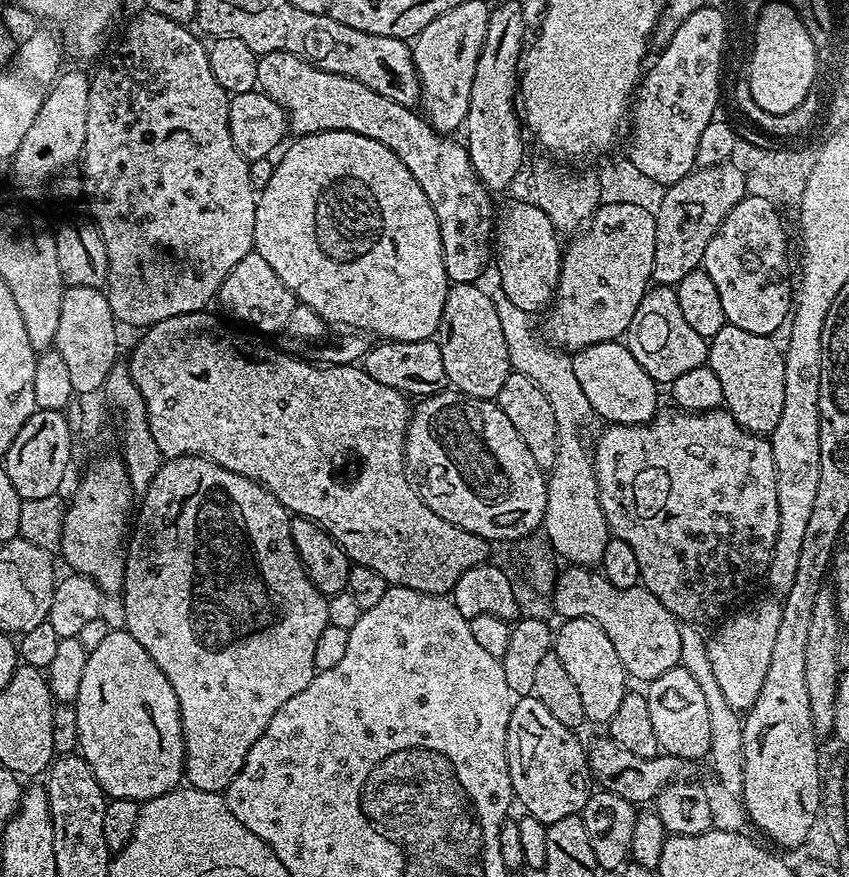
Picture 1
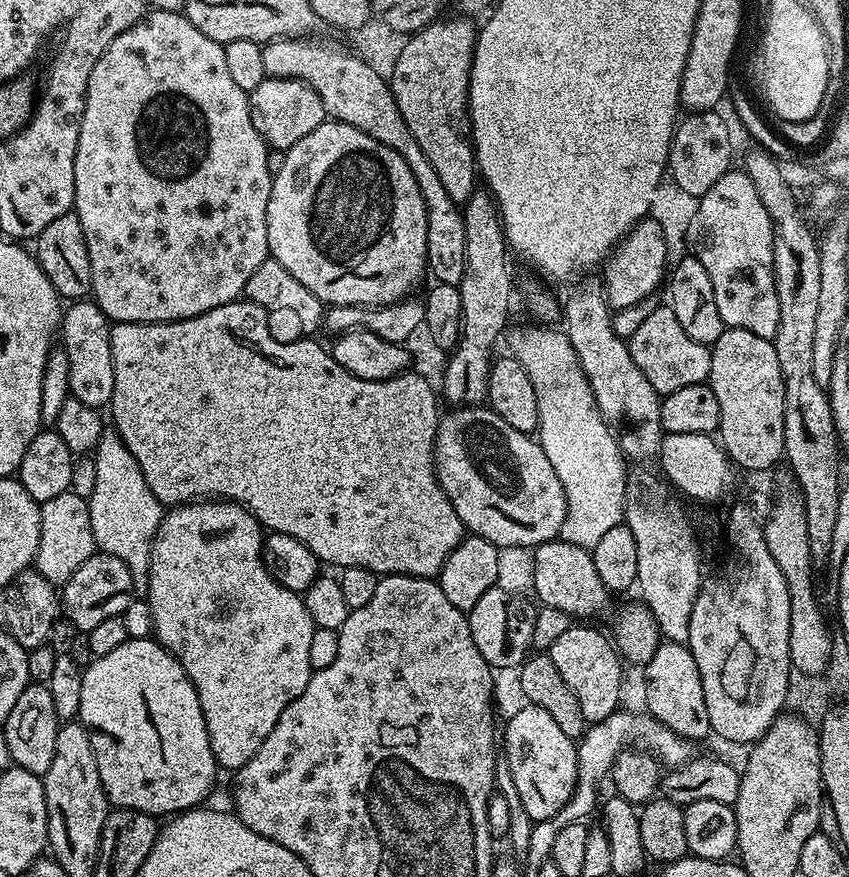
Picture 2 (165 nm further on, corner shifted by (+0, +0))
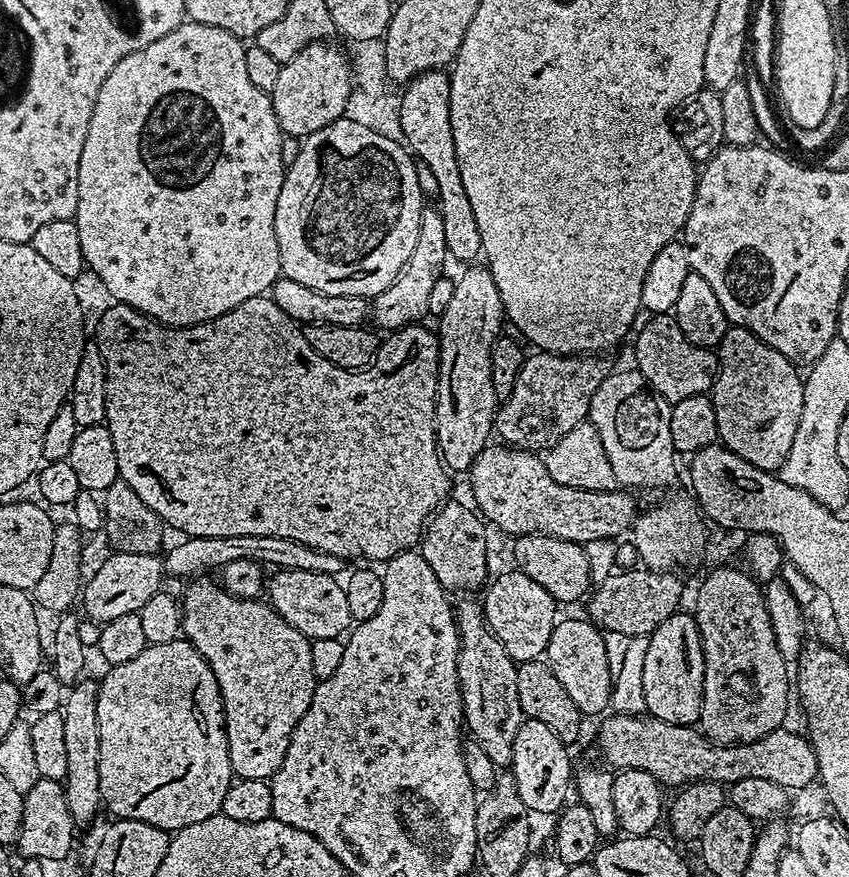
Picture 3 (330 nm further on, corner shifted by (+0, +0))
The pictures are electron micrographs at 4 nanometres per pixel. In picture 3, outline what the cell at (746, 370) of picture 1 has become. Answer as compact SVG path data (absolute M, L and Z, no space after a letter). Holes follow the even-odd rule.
M735 326L729 327L718 349L716 381L712 384L710 399L716 415L716 435L719 443L730 449L738 458L758 466L758 470L776 474L786 461L793 445L794 434L798 432L798 418L802 418L802 394L804 381L797 365L787 360L778 350L762 342L753 332Z

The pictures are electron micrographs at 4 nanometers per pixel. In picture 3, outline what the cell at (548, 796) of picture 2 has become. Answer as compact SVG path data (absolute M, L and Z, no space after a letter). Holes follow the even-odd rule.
M525 719L514 741L513 760L510 765L512 777L518 782L518 794L526 802L529 813L559 813L565 807L574 784L574 767L568 757L569 749L556 737L550 726L537 720Z

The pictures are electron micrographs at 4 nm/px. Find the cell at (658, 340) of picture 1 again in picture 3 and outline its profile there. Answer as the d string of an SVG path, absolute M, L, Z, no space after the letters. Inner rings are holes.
M652 314L647 317L644 325L639 325L636 336L636 364L635 367L648 379L650 386L662 398L666 398L671 405L676 404L682 398L694 398L711 393L712 384L716 381L716 369L718 367L718 356L713 349L694 346L686 334L682 334L682 326L678 326L675 315Z

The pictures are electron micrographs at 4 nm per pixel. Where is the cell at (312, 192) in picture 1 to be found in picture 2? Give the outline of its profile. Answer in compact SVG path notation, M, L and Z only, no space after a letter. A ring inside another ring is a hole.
M325 119L306 138L302 138L295 146L286 151L286 162L282 170L272 177L272 189L270 190L270 202L266 206L266 238L268 239L268 251L271 259L277 260L306 290L310 290L325 305L335 306L338 304L363 304L365 306L379 306L381 304L397 304L405 299L408 292L423 276L426 276L428 266L428 251L426 250L426 206L420 193L418 182L410 170L407 162L396 153L390 146L382 146L370 134L358 130L349 124L343 124L341 120Z

